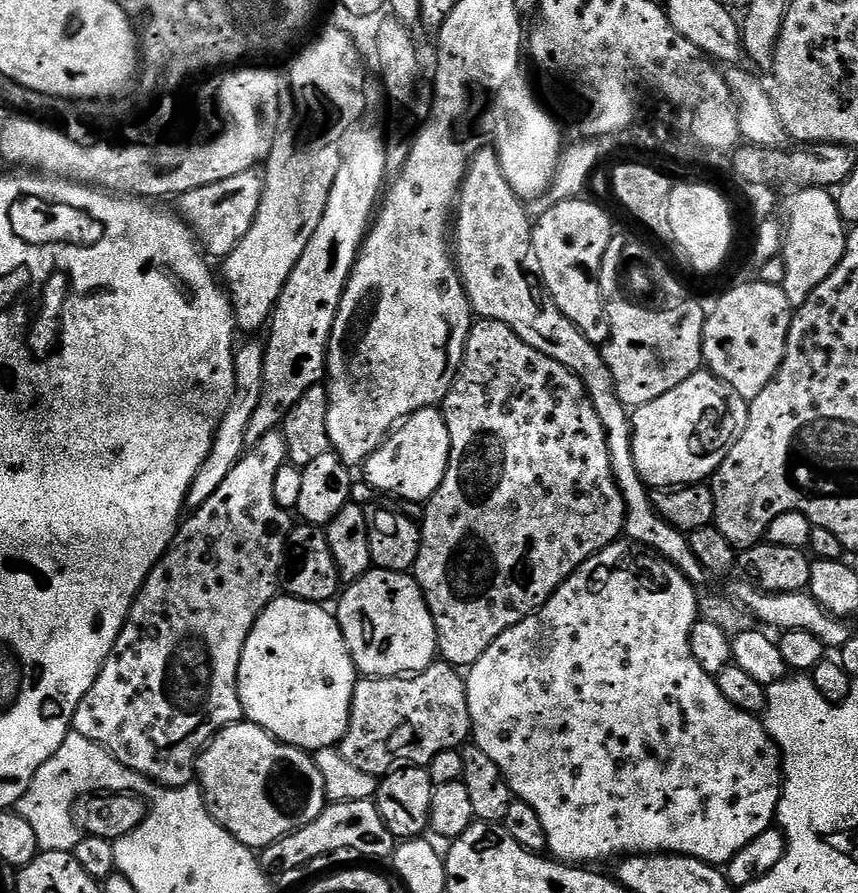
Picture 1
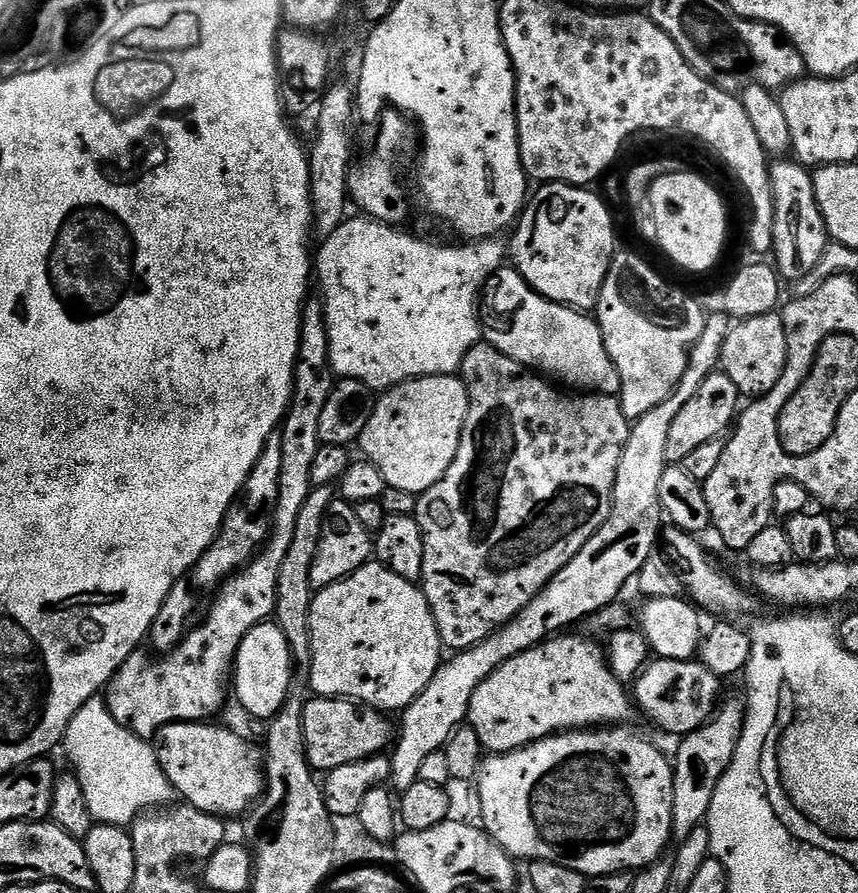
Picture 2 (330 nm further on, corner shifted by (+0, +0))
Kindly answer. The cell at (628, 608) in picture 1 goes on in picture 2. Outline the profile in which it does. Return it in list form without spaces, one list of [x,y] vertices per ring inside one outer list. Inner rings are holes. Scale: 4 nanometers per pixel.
[[[557,634],[539,644],[536,648],[526,650],[522,654],[518,654],[514,658],[507,660],[498,670],[494,670],[494,674],[490,674],[490,678],[486,678],[478,686],[478,690],[474,690],[474,698],[470,702],[470,710],[468,711],[467,723],[478,734],[481,744],[489,753],[499,754],[501,752],[513,752],[516,748],[525,748],[527,744],[536,744],[540,740],[545,740],[548,736],[555,736],[561,732],[571,732],[573,730],[587,730],[590,728],[599,728],[601,726],[620,726],[628,720],[634,713],[634,700],[630,695],[629,689],[621,684],[618,678],[614,678],[614,674],[610,670],[606,659],[606,652],[603,647],[600,648],[592,640],[587,640],[584,636],[568,636],[572,634]]]

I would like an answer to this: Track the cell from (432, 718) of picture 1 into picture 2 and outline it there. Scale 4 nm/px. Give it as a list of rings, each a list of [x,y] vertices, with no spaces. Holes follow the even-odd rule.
[[[338,696],[309,699],[304,706],[303,726],[310,768],[317,773],[327,774],[338,770],[338,766],[350,766],[350,762],[381,755],[389,747],[388,724],[384,716],[383,711]]]

